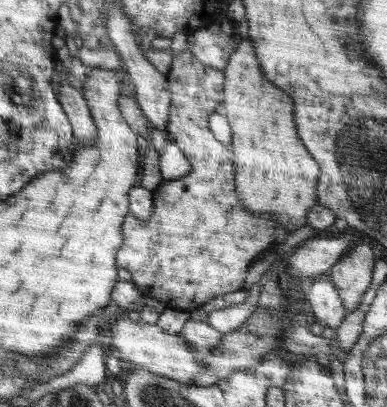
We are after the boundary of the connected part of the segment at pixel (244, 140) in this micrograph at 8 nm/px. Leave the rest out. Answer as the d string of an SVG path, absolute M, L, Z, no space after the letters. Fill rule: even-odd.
M249 38L242 39L237 45L223 71L226 82L220 108L228 118L233 132L231 148L236 153L236 185L241 204L252 213L263 212L269 215L276 220L277 226L287 228L293 233L298 228L308 225L307 214L319 202L317 186L321 171L320 163L309 154L308 148L299 140L293 120L293 100L265 78Z

